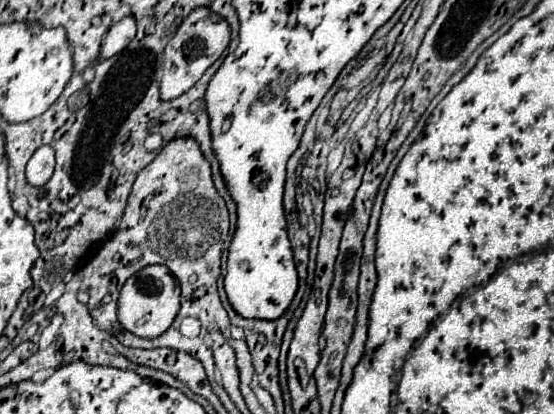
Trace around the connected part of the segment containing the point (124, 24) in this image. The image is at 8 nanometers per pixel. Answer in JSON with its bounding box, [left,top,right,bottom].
[101,16,135,60]

